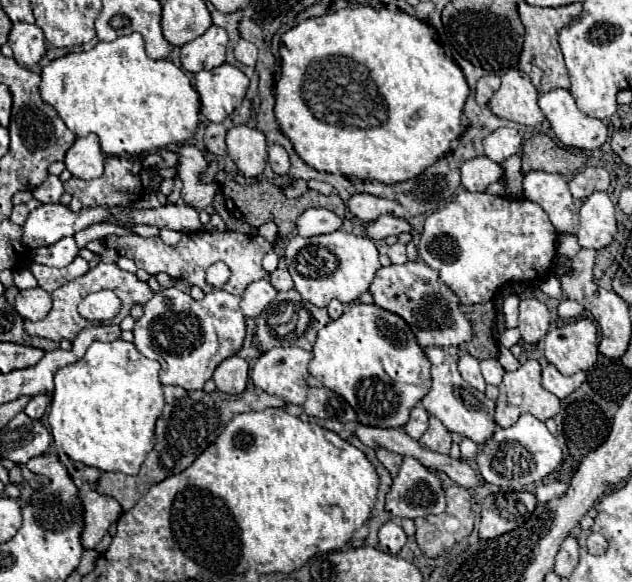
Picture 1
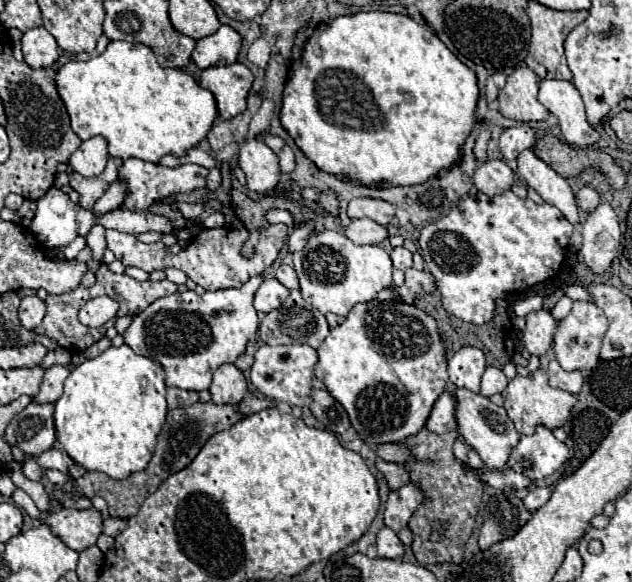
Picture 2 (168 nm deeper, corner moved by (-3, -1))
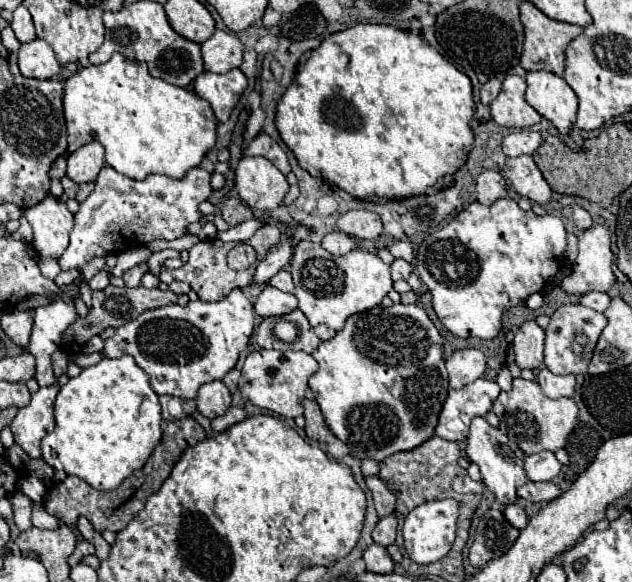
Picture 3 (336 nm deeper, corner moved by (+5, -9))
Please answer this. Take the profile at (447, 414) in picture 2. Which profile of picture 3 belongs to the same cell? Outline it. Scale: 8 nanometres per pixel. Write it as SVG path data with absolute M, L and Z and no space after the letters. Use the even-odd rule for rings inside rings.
M476 379L464 385L458 391L448 391L448 409L452 409L452 417L476 417L486 415L496 401L500 387L496 381Z

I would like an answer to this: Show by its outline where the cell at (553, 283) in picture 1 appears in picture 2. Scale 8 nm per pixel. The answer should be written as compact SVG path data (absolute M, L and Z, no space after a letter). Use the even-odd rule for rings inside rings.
M572 285L566 289L566 295L574 301L592 301L592 293L588 289L584 289L582 285Z

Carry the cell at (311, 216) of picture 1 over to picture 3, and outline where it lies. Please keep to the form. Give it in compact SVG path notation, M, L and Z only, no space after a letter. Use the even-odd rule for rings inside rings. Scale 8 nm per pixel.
M286 237L278 247L268 251L264 261L260 261L260 265L256 267L256 273L254 273L254 283L266 283L272 275L276 275L280 269L284 269L284 265L292 259L292 255L294 255L292 237Z

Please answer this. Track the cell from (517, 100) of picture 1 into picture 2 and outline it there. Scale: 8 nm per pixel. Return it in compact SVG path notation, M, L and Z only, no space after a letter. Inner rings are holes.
M518 67L512 75L508 75L506 87L498 95L500 113L508 119L528 123L528 121L544 121L550 113L536 99L540 77L524 67Z

